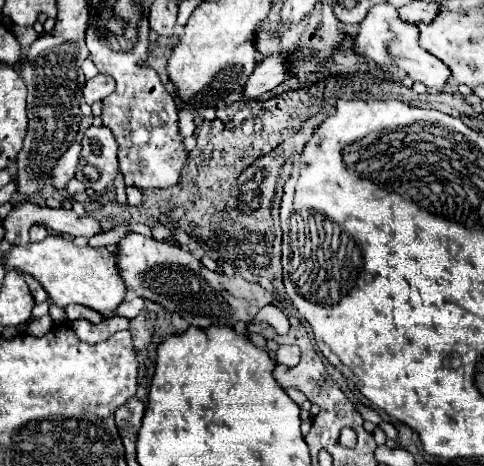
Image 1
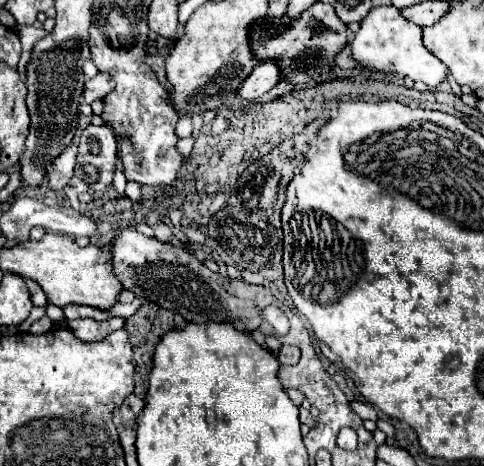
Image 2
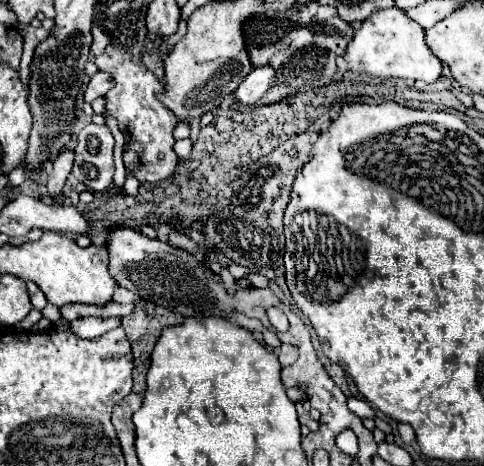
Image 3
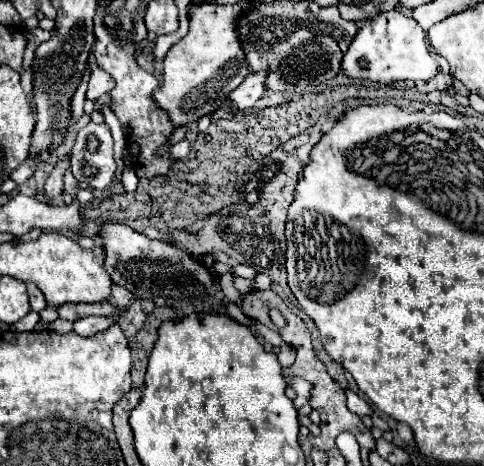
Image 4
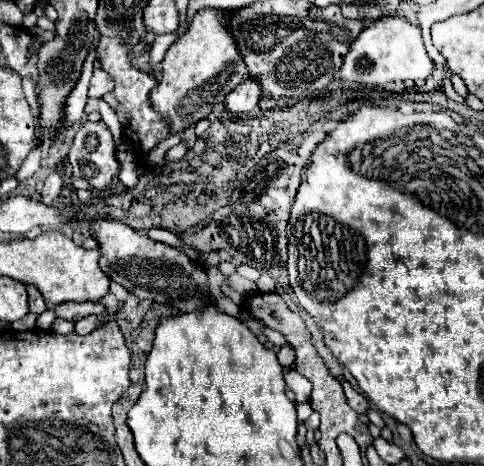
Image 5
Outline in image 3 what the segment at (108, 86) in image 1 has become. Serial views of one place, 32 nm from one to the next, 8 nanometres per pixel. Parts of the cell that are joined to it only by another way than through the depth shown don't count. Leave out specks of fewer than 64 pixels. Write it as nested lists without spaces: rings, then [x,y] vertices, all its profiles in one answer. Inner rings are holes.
[[[96,72],[96,74],[88,80],[88,84],[86,84],[84,100],[90,104],[92,100],[96,100],[96,98],[100,98],[100,96],[106,96],[108,90],[112,90],[112,84],[114,84],[112,76],[108,76],[106,72]]]

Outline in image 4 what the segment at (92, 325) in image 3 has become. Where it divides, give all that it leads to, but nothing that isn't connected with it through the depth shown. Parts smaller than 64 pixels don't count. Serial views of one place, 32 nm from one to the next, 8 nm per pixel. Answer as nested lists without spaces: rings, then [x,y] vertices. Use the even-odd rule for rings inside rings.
[[[88,316],[88,318],[80,318],[74,322],[74,332],[80,336],[96,336],[102,330],[108,330],[108,326],[118,324],[116,318],[96,318],[96,316]]]

